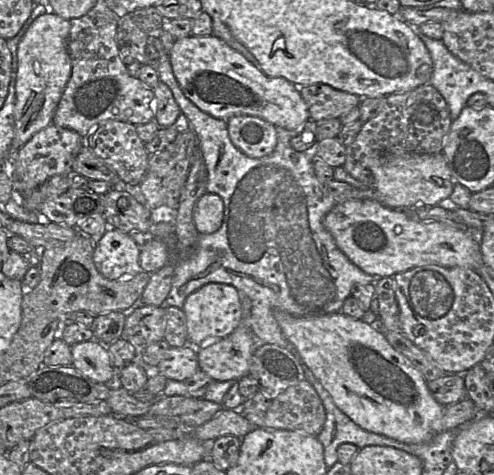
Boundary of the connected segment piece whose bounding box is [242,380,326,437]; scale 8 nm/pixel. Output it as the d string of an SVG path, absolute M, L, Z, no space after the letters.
M306 380L273 399L267 411L242 414L256 427L304 432L314 437L318 436L326 421L323 403Z

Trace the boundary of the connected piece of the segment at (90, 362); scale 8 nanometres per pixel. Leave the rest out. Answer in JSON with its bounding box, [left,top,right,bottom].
[72,339,117,384]

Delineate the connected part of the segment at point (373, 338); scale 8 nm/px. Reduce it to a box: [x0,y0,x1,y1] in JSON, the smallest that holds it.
[276,310,444,444]

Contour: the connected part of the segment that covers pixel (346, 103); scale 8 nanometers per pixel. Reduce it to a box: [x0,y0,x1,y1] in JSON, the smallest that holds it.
[300,84,362,122]

